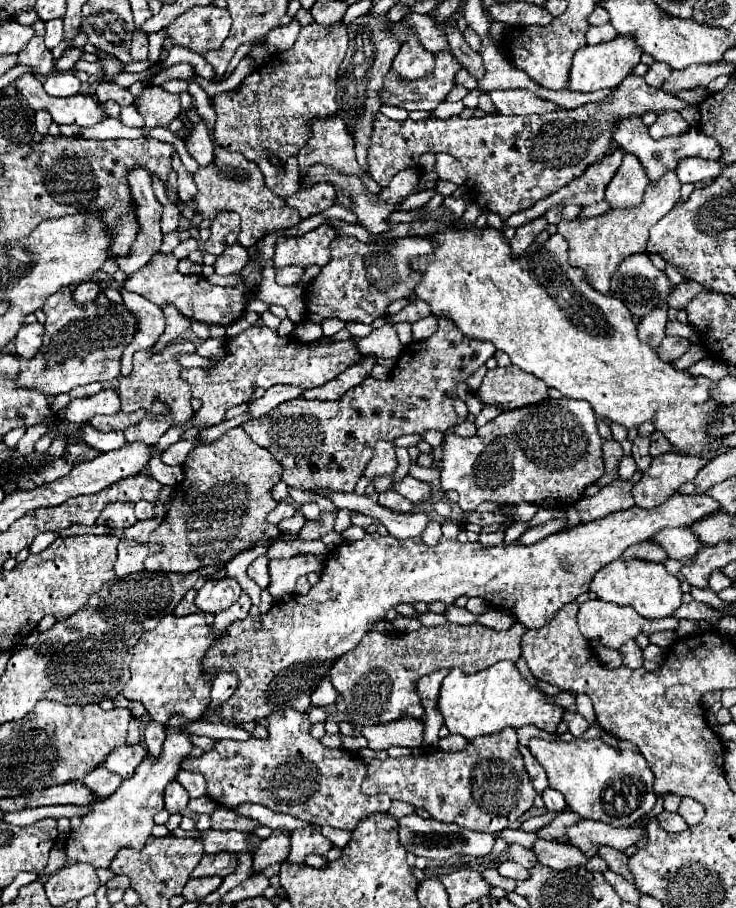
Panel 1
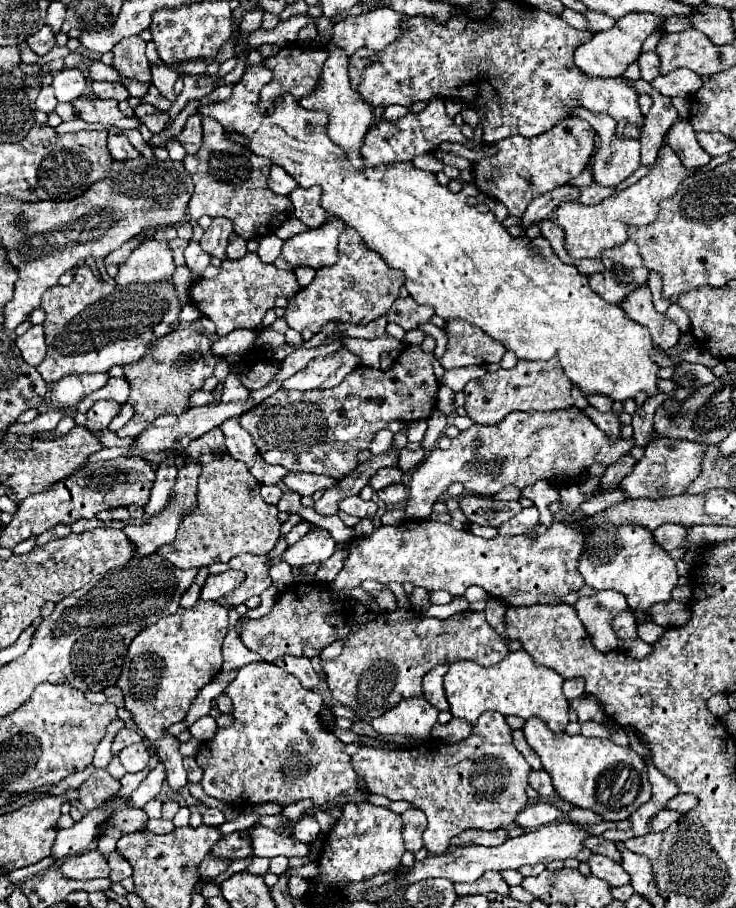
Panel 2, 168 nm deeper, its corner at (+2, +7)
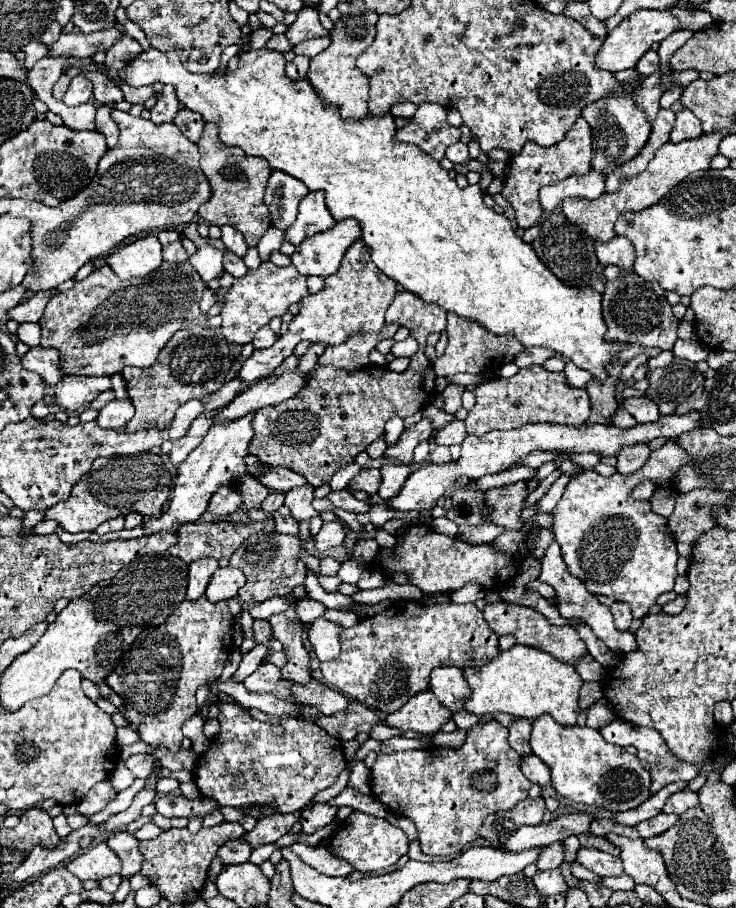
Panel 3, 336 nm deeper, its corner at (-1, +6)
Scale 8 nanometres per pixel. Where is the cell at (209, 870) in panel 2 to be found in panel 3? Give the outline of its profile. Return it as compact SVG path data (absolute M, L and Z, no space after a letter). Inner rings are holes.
M236 839L236 841L228 841L226 845L222 845L218 849L218 857L222 859L224 865L238 865L238 863L246 863L252 855L252 847L242 841L242 839Z

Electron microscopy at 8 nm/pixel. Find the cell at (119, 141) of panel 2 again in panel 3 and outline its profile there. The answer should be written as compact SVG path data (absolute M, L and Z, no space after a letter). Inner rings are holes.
M98 105L96 131L100 131L106 137L108 147L114 147L118 141L118 129L116 129L116 123L112 121L110 113L112 113L112 105Z

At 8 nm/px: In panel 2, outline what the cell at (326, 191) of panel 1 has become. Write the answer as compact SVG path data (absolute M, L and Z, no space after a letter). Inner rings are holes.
M313 186L309 190L295 188L289 198L293 202L293 214L303 224L307 224L309 228L319 228L323 224L323 218L327 216L327 212L319 204L319 198L321 198L321 188L319 186Z

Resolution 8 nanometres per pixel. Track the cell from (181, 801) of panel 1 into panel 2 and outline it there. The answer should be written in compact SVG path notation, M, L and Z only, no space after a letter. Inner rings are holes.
M199 600L193 608L179 608L173 616L161 618L149 628L141 630L131 642L127 658L123 662L117 686L123 690L125 708L133 714L137 728L157 748L159 760L167 768L167 782L173 792L179 792L185 780L185 768L181 764L179 742L175 736L163 734L171 724L177 724L189 712L199 690L209 684L221 668L221 644L227 634L229 616L227 608L217 602Z

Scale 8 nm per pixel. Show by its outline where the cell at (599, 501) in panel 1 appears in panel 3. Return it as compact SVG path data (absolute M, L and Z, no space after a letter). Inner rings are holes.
M630 445L630 447L624 447L618 453L618 465L616 465L616 469L622 475L630 475L630 473L638 471L644 465L648 455L650 455L650 447L648 445Z

